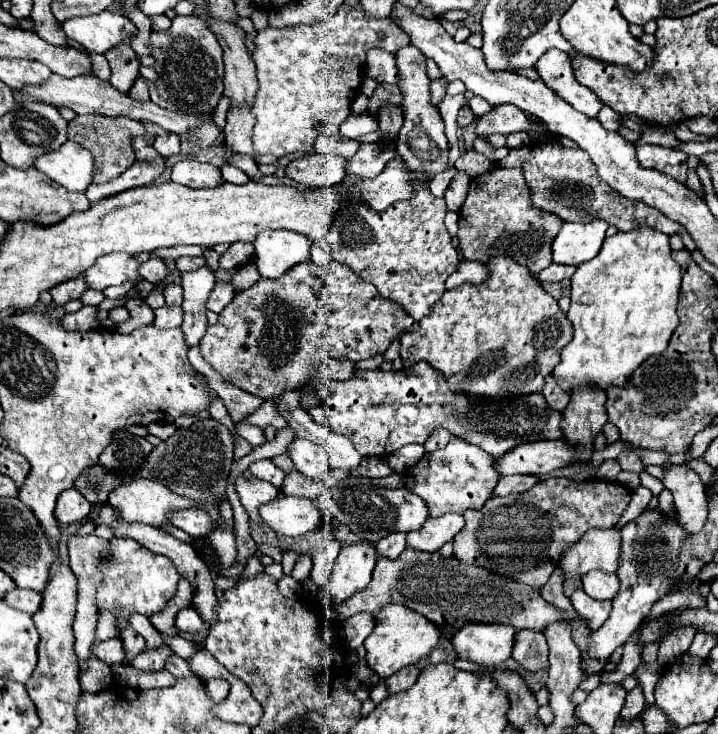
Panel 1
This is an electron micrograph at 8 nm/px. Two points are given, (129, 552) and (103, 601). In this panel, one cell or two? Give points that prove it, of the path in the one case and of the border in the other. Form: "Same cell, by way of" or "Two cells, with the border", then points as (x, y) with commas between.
Same cell, by way of (107, 575)

